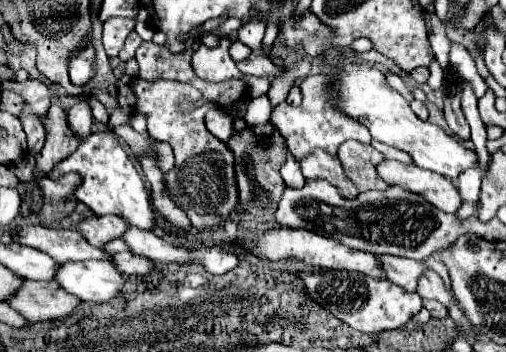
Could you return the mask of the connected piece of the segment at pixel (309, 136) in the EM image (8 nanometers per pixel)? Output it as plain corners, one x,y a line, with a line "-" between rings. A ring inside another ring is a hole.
314,74
314,76
306,76
300,84
302,90
302,104
300,106
290,106
286,102
282,102
278,108
274,108
272,112
272,124
280,130
280,134
286,138
288,142
288,150
294,154
296,160
304,158
306,154
310,154
314,148
322,148
328,154
336,154
338,146
350,138
364,142
366,144
366,126
360,124
354,118
348,118
348,114
342,114
334,102
326,96
326,84
330,82
328,74

